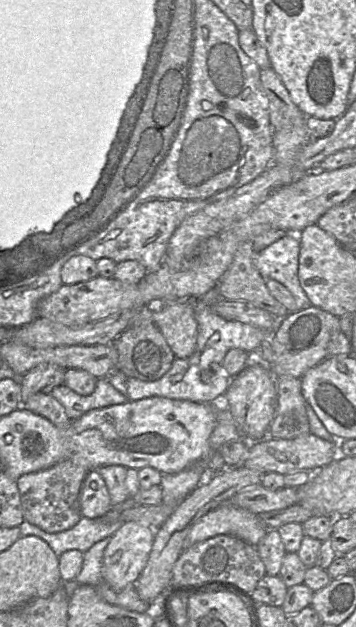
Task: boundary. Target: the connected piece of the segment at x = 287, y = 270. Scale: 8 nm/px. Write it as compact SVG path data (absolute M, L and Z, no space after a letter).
M287 233L257 253L254 265L264 279L271 278L285 286L294 296L297 310L312 304L298 279L300 241L298 233Z

